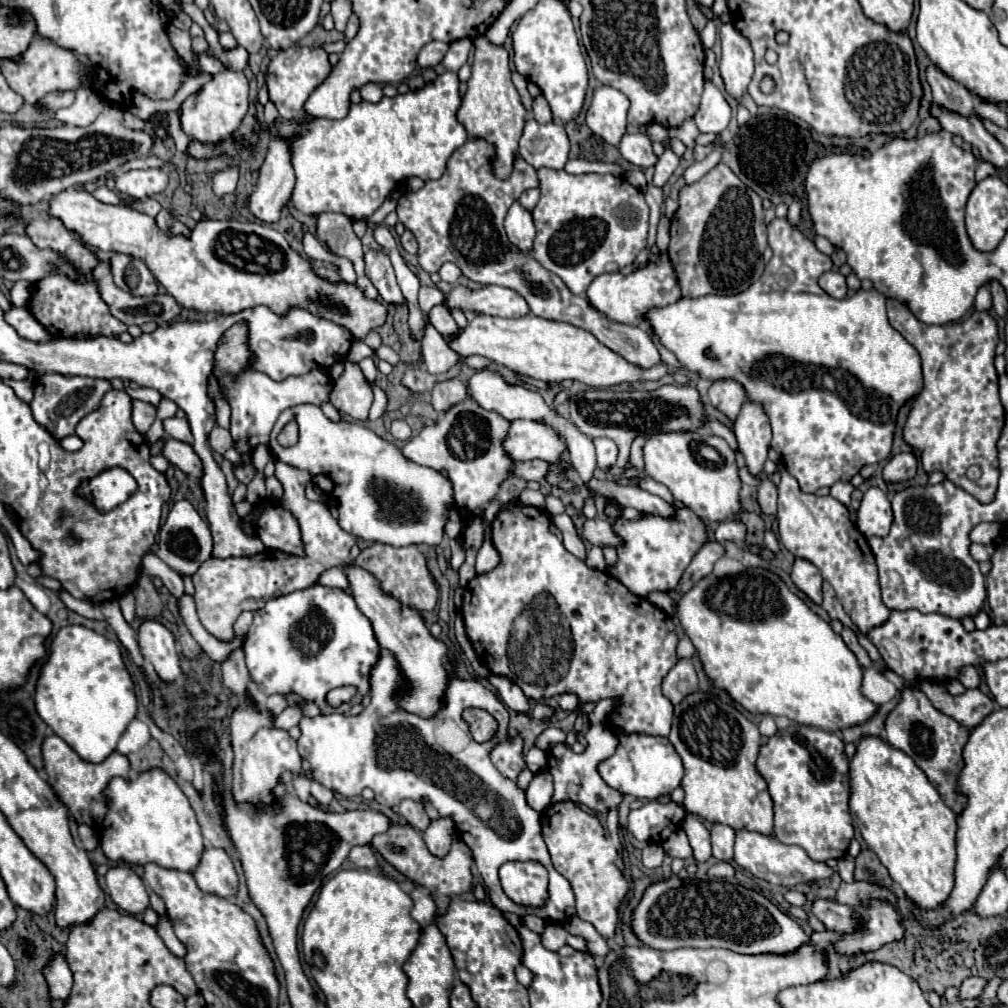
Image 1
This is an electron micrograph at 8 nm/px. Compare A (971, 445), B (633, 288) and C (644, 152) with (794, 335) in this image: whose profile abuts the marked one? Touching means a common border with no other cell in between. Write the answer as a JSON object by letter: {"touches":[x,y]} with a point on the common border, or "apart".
{"A":{"touches":[911,345]},"B":{"touches":[658,306]},"C":"apart"}

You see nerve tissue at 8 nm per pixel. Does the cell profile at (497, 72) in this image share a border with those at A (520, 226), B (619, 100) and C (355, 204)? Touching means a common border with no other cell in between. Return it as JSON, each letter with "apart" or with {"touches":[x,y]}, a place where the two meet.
{"A":"apart","B":"apart","C":{"touches":[458,119]}}

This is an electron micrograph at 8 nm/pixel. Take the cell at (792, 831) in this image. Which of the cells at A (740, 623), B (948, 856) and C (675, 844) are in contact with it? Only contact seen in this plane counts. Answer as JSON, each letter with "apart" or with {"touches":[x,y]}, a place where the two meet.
{"A":{"touches":[818,727]},"B":{"touches":[850,795]},"C":"apart"}

